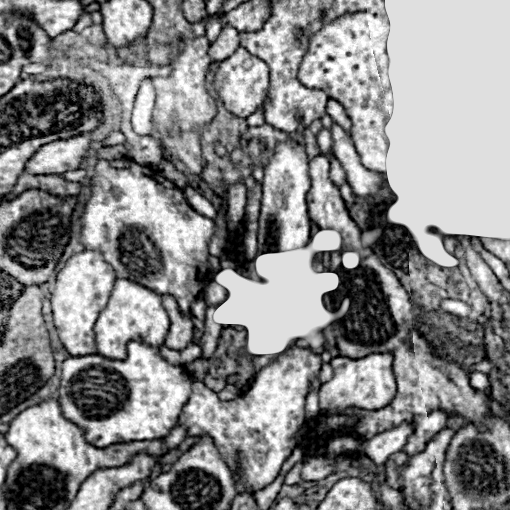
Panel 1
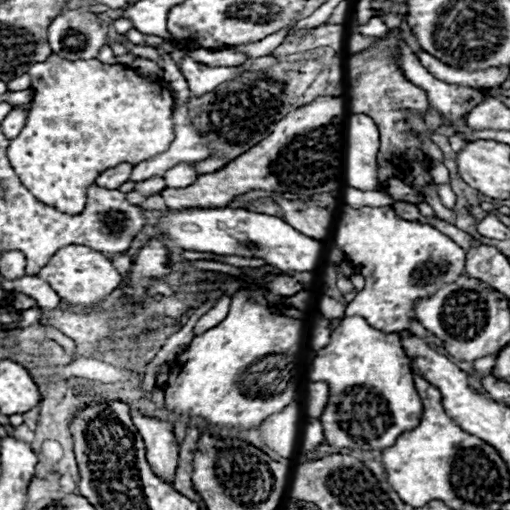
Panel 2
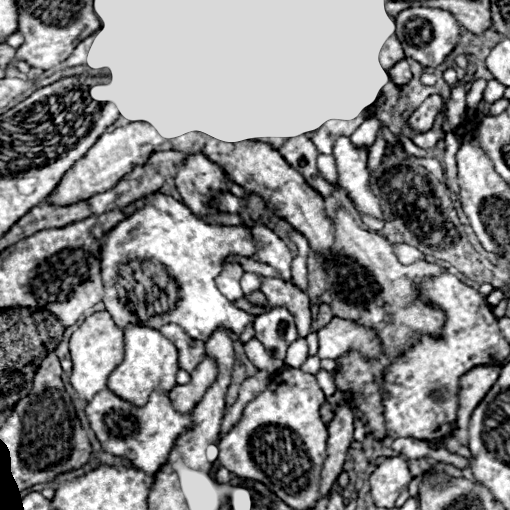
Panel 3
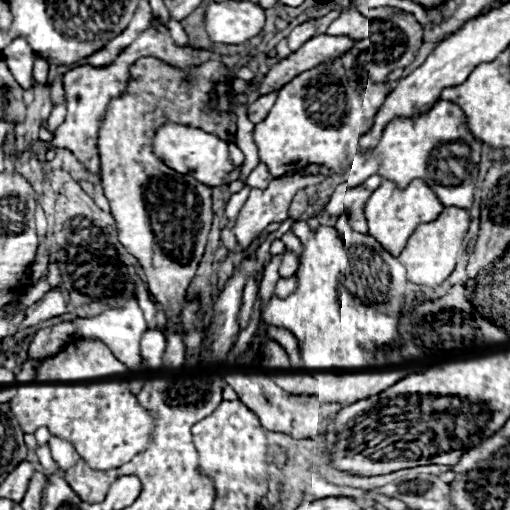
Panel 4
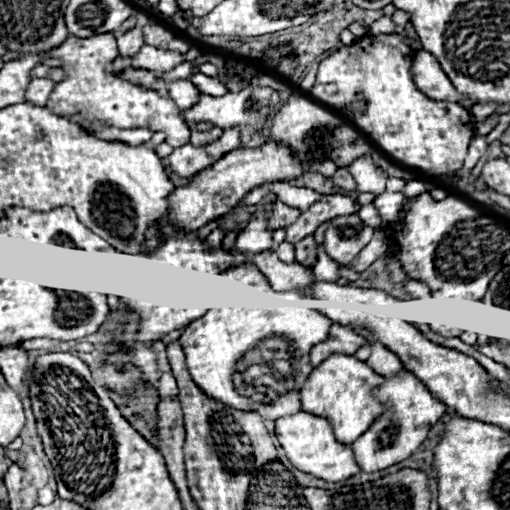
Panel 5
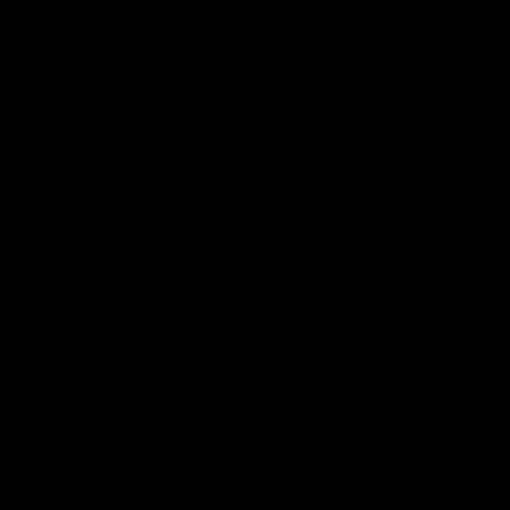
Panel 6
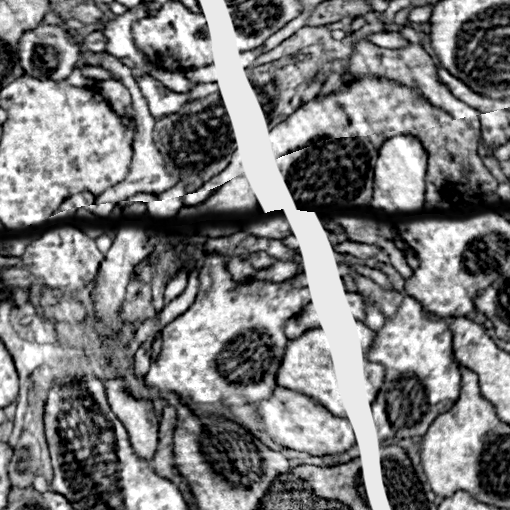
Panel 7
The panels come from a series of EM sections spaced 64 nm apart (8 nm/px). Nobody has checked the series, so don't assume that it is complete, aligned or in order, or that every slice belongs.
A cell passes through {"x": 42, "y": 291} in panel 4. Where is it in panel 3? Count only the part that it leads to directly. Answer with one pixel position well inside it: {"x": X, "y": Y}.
{"x": 428, "y": 141}

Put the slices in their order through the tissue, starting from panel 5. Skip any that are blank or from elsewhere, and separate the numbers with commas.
5, 3, 4, 7, 2, 1

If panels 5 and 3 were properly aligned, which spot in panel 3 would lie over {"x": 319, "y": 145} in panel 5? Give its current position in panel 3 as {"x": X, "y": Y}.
{"x": 347, "y": 285}

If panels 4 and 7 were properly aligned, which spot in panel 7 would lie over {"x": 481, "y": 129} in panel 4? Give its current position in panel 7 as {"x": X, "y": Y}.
{"x": 440, "y": 427}

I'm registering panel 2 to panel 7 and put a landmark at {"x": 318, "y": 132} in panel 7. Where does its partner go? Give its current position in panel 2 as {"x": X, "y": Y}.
{"x": 333, "y": 121}

